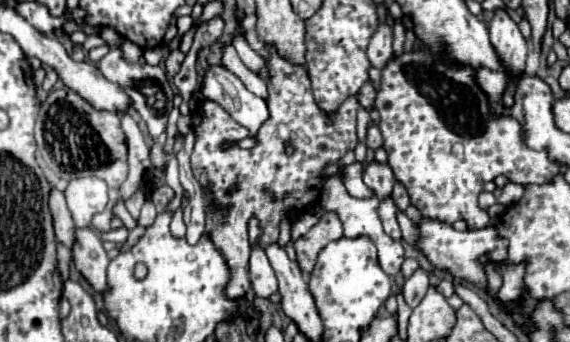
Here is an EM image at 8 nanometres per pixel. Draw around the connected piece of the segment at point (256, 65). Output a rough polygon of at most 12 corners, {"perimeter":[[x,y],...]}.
{"perimeter":[[234,36],[240,60],[266,80],[266,62],[248,46]]}

